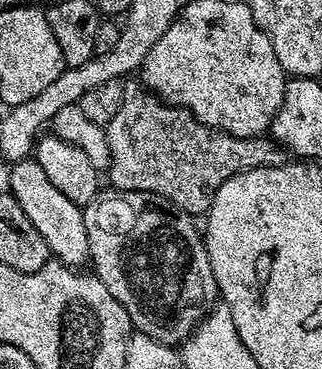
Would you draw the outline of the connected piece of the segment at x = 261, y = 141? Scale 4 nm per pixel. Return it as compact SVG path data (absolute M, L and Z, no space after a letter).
M131 78L123 84L123 101L121 110L113 122L106 126L107 141L111 165L105 169L105 176L111 179L110 187L121 192L148 192L157 194L190 216L202 217L211 208L213 198L229 178L241 174L246 168L268 168L288 163L289 156L282 144L276 144L266 135L237 138L219 128L210 128L178 104L167 104L154 92L143 87L138 79Z

